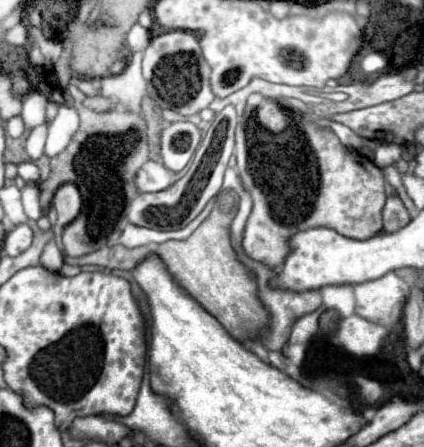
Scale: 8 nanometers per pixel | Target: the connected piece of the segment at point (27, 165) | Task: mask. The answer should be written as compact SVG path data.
M23 162L23 164L19 164L19 176L27 182L37 182L39 180L39 168L33 162Z

